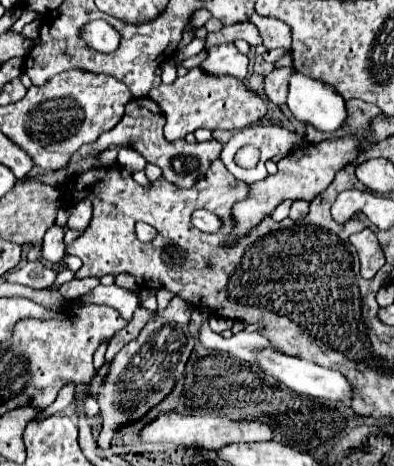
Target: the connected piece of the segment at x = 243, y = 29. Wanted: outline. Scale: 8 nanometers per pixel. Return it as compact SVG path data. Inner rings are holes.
M249 22L225 26L225 28L221 28L219 32L207 34L205 46L217 46L217 44L221 44L221 42L235 42L235 40L245 40L245 42L249 42L249 46L253 46L253 48L261 46L261 36L259 36L257 28Z

